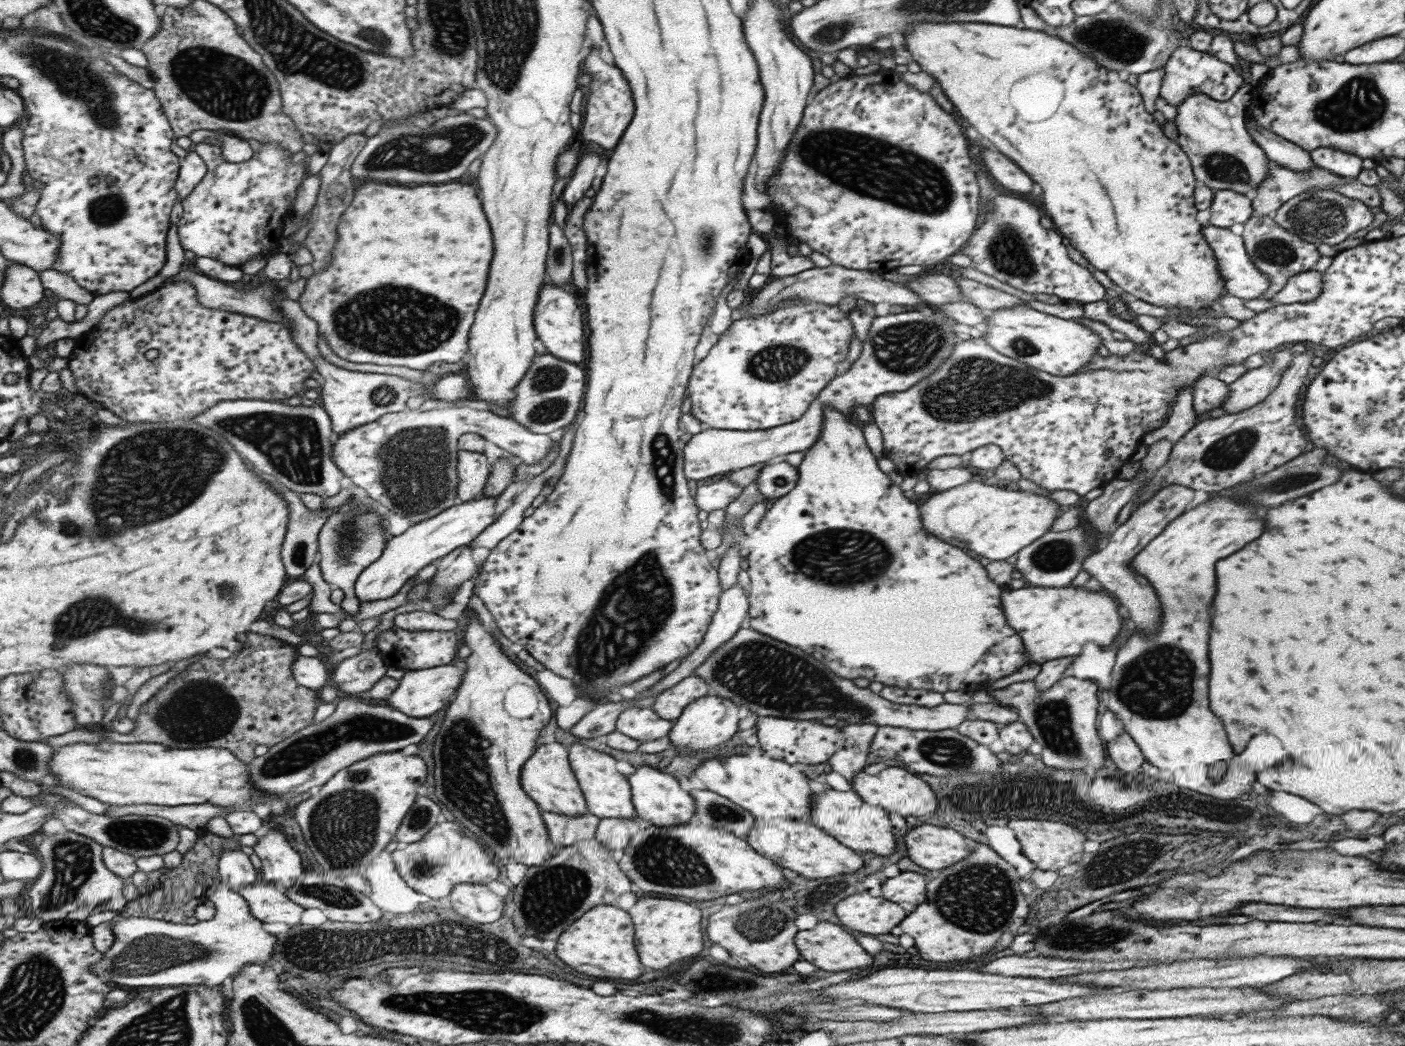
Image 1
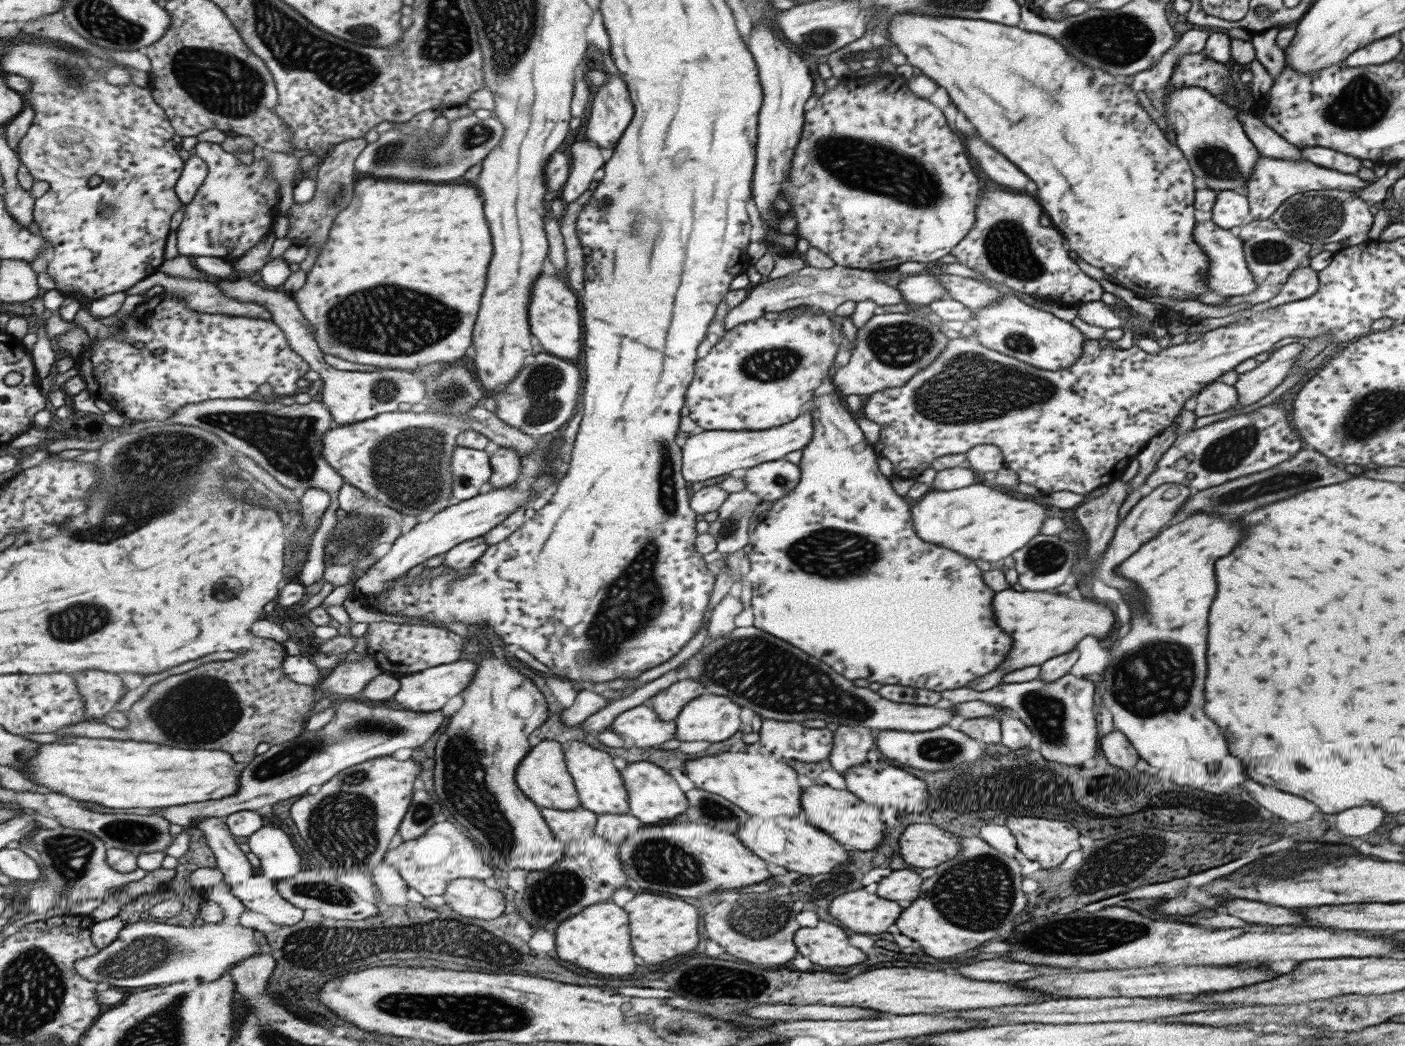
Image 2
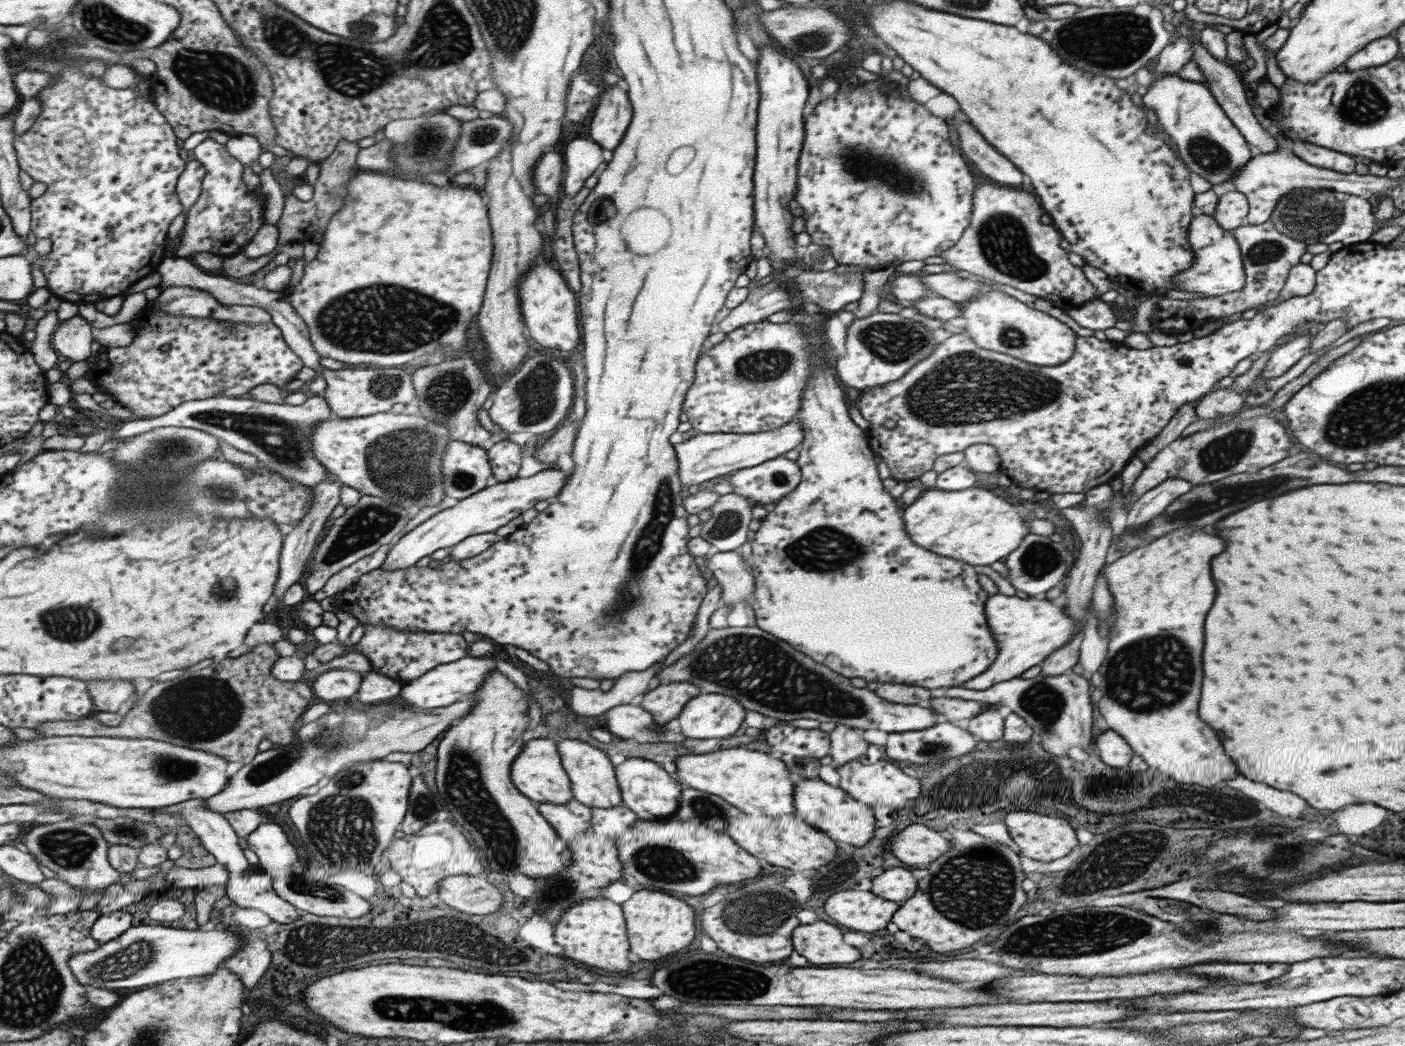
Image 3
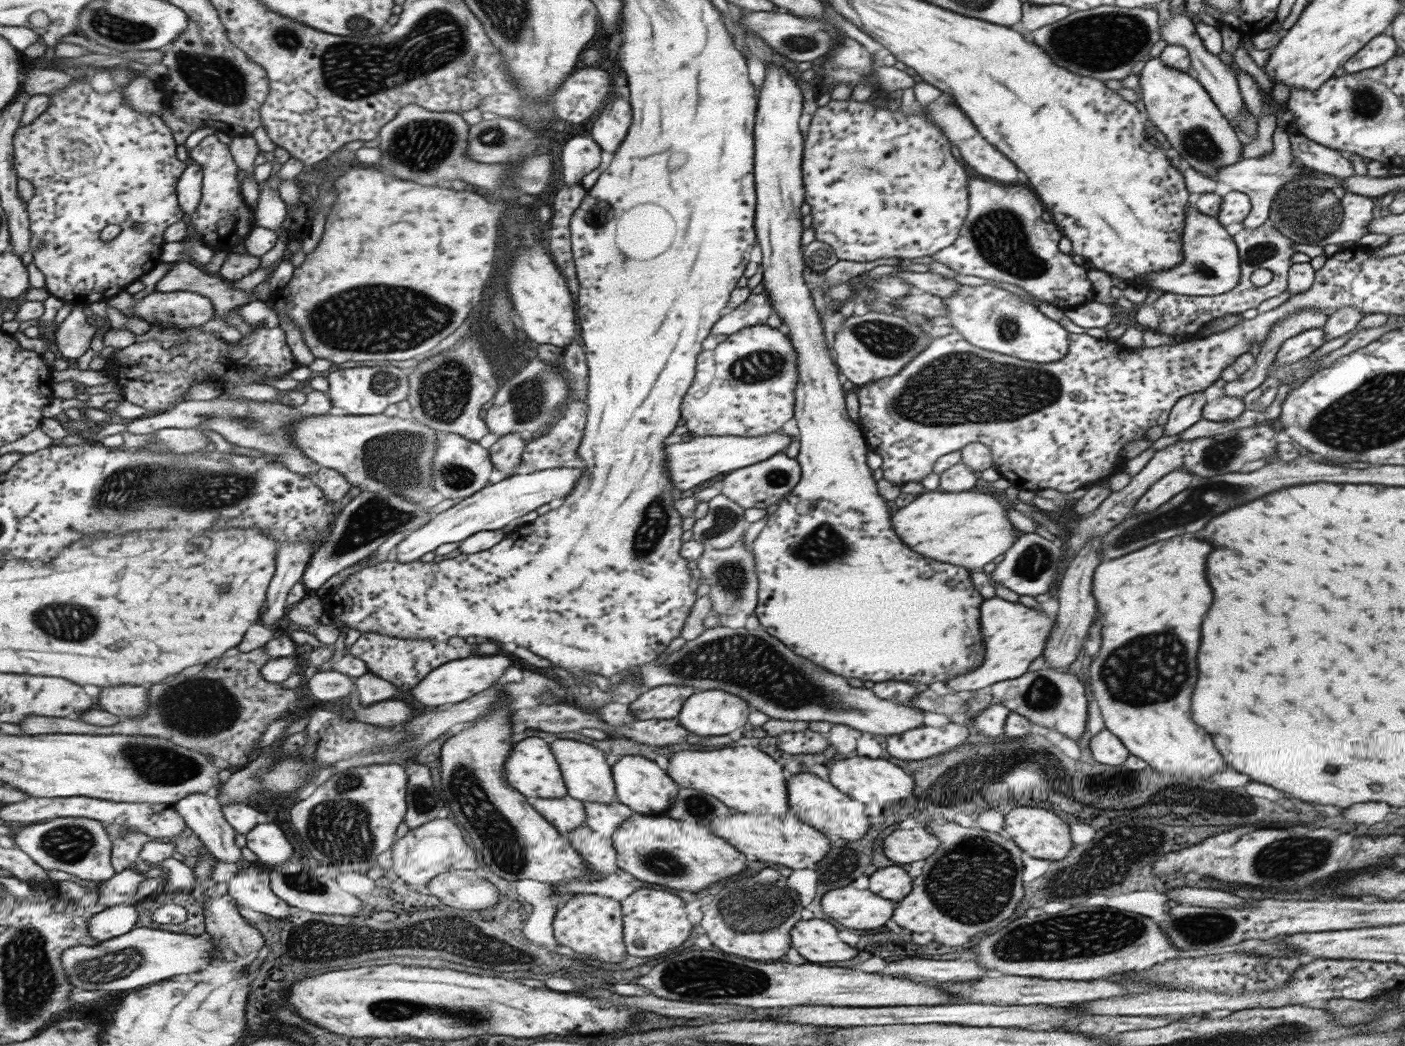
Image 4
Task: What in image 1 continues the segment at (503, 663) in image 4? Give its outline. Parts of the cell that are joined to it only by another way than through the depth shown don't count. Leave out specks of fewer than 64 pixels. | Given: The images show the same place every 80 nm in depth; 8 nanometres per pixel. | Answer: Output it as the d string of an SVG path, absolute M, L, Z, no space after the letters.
M453 664L419 670L405 670L398 680L395 692L387 699L388 705L407 716L428 717L429 714L433 714L435 710L439 710L447 704L447 700L455 692L455 688L460 685L463 673L464 670Z

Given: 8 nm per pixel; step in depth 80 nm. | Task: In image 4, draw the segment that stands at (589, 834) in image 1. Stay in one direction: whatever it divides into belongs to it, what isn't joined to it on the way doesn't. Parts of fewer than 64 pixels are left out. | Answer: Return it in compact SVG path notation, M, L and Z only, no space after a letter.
M567 795L565 798L533 799L529 803L535 809L535 812L538 812L558 830L559 835L567 836L568 832L575 827L584 826L584 808L580 800L570 798Z

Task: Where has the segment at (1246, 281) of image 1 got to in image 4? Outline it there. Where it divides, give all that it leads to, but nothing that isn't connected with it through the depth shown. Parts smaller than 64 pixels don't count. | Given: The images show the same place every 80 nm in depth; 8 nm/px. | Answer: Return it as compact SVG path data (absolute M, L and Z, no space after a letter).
M1191 206L1185 207L1180 246L1183 260L1165 272L1145 274L1143 281L1147 289L1157 289L1173 295L1220 296L1239 284L1236 244L1214 216L1200 213Z

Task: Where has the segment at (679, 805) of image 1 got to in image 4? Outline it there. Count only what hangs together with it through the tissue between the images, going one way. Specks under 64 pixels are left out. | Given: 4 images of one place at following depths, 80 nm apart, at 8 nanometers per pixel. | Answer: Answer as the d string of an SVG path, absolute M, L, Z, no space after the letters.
M621 756L613 766L610 766L611 778L614 782L616 801L628 806L633 813L642 815L661 814L669 808L671 801L677 792L678 784L675 784L666 771L655 765L655 762L641 756Z

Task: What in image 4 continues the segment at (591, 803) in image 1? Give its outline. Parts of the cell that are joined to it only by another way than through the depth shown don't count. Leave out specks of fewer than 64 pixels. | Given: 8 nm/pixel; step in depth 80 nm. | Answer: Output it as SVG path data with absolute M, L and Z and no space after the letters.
M553 740L549 744L549 748L551 748L551 755L557 761L563 784L570 798L581 802L599 801L603 804L615 801L611 769L606 764L603 753L598 748L583 744L583 742L575 742L575 740Z

